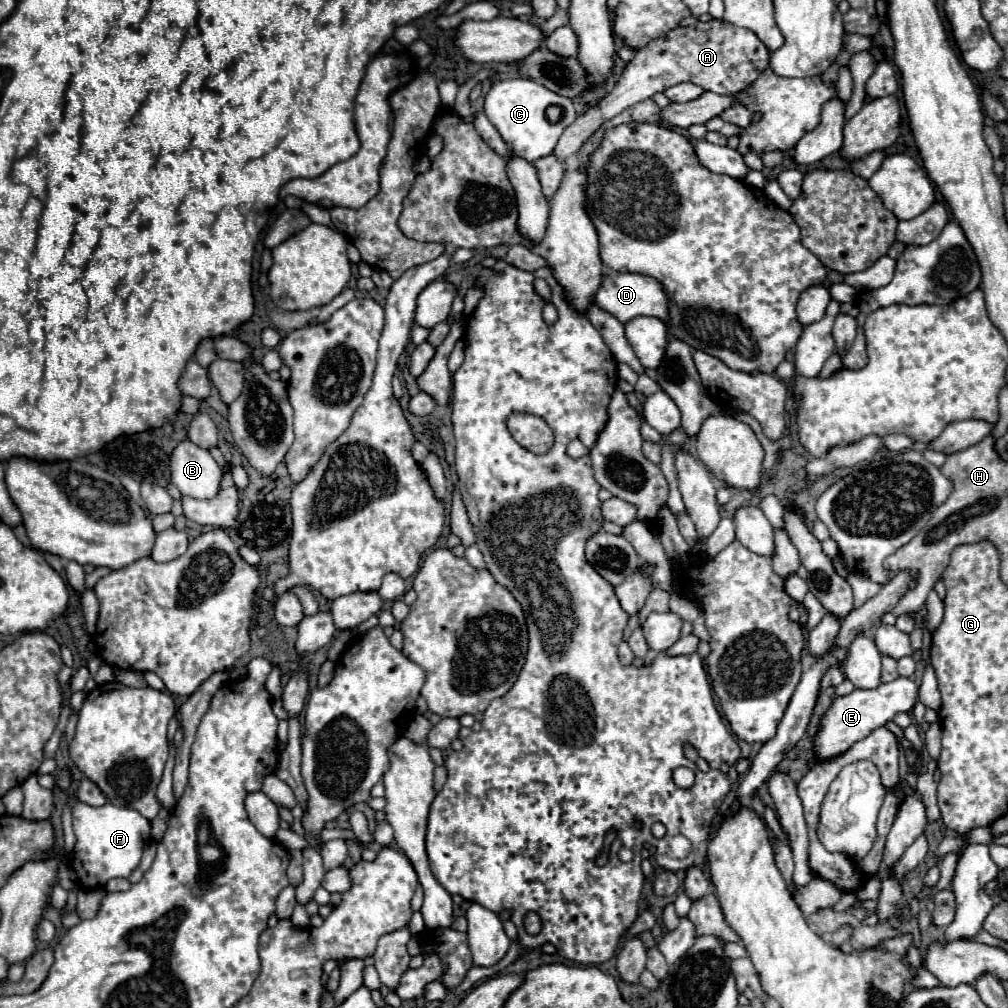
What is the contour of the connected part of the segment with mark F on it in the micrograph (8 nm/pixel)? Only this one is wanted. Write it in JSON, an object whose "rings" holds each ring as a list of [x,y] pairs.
{"rings":[[[77,801],[73,805],[73,831],[77,841],[73,847],[71,867],[75,869],[81,887],[101,889],[109,879],[127,879],[141,863],[141,853],[149,839],[149,829],[149,821],[135,809],[119,809],[111,803],[91,807]]]}

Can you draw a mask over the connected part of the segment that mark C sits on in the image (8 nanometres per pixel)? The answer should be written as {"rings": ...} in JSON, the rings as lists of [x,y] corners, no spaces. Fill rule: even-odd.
{"rings":[[[517,77],[517,79],[505,79],[505,81],[497,81],[489,93],[485,95],[485,115],[487,119],[495,125],[495,129],[499,131],[499,135],[503,137],[503,141],[511,147],[511,151],[533,163],[545,155],[549,155],[563,129],[567,125],[571,125],[577,117],[575,113],[575,107],[573,107],[573,101],[567,99],[567,97],[559,97],[557,93],[551,93],[547,87],[531,81],[531,79],[523,79],[523,77]],[[549,105],[559,105],[563,109],[563,115],[557,123],[549,123],[547,117],[545,117],[545,109]]]}

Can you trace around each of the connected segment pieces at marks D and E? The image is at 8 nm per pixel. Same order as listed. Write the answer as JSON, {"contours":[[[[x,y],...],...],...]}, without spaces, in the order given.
{"contours":[[[[637,273],[605,275],[599,291],[595,293],[595,305],[611,313],[621,323],[627,323],[631,317],[639,317],[639,315],[649,315],[649,317],[667,321],[667,295],[663,293],[663,287],[659,285],[659,281],[647,275],[637,275]]],[[[897,677],[895,681],[883,683],[879,689],[871,689],[871,691],[855,689],[853,693],[849,693],[845,697],[833,699],[831,707],[827,709],[827,713],[823,715],[821,725],[819,725],[819,733],[817,733],[817,739],[813,745],[815,757],[819,761],[825,761],[825,759],[845,753],[853,743],[865,739],[877,727],[883,727],[897,713],[913,711],[917,701],[919,701],[919,687],[909,677]]]]}

